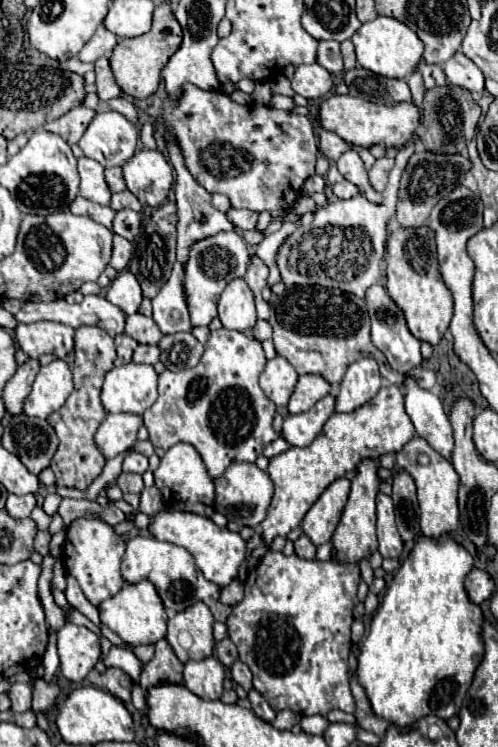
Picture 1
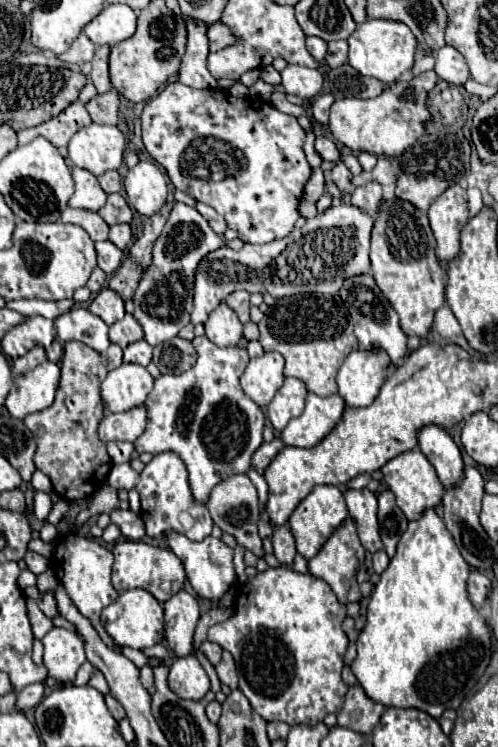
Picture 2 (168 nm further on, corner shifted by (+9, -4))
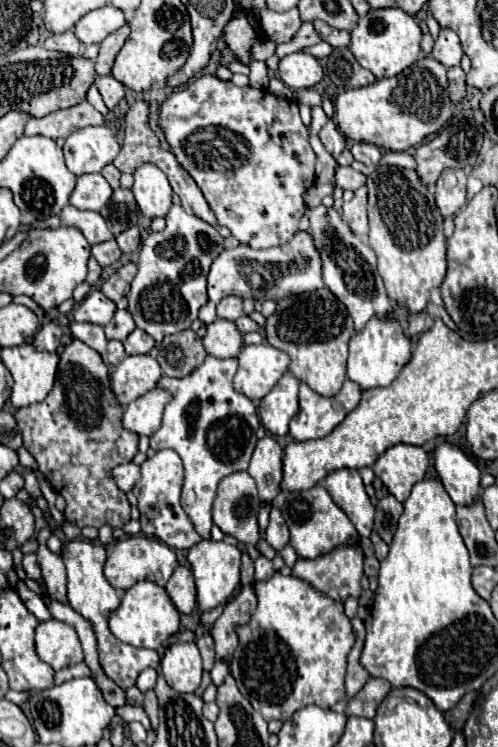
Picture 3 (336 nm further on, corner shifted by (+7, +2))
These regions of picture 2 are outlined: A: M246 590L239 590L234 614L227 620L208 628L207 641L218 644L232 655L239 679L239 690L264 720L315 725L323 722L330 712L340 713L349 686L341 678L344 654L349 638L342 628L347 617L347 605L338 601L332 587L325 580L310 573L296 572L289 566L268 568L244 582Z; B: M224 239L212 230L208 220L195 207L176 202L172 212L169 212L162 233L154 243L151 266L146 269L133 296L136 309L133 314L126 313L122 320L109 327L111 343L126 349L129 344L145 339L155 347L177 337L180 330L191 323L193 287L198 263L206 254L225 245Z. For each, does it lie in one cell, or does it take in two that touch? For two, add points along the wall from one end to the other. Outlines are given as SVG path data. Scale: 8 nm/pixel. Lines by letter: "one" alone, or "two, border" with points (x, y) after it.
A: one
B: two, border (133, 314), (133, 317), (142, 329), (144, 338)

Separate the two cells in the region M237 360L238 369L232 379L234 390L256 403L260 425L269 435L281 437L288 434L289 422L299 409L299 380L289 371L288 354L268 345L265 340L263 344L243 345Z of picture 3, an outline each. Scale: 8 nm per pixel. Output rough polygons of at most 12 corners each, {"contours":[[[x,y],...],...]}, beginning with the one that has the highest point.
{"contours":[[[243,345],[232,379],[256,404],[289,372],[288,354]],[[289,371],[256,404],[269,435],[289,433],[299,380]]]}

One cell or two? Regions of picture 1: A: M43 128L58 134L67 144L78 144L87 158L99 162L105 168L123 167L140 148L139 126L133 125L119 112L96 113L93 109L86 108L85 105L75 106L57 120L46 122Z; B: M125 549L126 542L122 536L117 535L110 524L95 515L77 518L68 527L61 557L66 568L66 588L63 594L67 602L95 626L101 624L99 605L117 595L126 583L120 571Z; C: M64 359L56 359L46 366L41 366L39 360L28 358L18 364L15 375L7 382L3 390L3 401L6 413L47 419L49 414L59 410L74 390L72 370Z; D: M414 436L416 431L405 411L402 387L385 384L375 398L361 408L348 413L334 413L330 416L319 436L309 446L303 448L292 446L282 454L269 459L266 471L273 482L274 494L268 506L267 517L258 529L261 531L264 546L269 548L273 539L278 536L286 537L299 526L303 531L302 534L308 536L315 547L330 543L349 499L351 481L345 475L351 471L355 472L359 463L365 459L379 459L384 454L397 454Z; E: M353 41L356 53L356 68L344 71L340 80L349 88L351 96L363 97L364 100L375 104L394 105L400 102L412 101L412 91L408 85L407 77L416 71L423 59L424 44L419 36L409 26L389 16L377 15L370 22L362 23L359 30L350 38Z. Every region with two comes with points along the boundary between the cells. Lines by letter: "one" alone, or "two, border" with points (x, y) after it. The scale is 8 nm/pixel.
A: two, border (96, 113), (84, 129), (78, 143)
B: two, border (66, 575), (69, 574), (76, 581), (82, 593), (97, 607)
C: two, border (41, 366), (34, 377), (29, 393), (22, 401), (23, 412)
D: two, border (344, 477), (337, 477), (318, 496), (302, 517), (300, 525)
E: two, border (357, 64), (379, 75), (389, 78), (406, 79)

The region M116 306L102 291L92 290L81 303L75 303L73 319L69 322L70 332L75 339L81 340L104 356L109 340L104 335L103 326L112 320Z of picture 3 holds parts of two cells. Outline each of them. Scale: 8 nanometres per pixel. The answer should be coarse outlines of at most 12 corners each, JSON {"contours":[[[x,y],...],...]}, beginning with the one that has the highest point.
{"contours":[[[92,290],[75,303],[75,322],[106,326],[116,303]],[[69,322],[75,339],[106,354],[109,340],[103,326]]]}

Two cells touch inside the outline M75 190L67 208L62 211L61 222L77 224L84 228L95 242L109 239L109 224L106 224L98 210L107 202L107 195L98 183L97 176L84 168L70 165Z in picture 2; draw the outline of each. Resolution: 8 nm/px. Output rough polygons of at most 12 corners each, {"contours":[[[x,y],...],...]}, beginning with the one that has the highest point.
{"contours":[[[70,165],[75,190],[68,205],[98,212],[107,195],[97,176]],[[72,208],[61,222],[84,228],[95,242],[109,239],[109,224],[98,212]]]}

